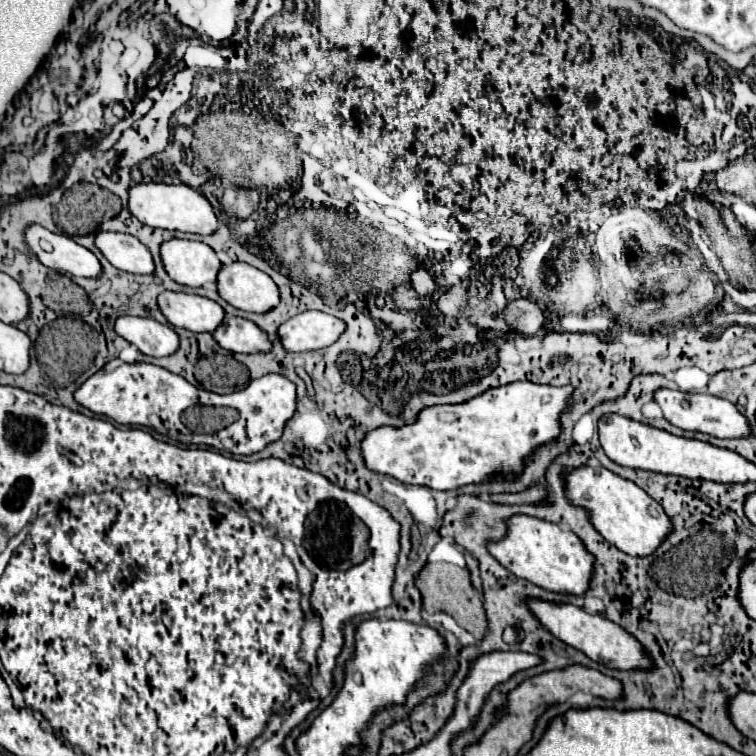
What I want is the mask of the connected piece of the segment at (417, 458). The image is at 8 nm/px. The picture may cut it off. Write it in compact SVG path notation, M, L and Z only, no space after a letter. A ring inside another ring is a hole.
M512 382L498 388L488 388L482 394L460 402L460 404L436 404L422 408L414 422L404 426L378 426L360 442L362 458L368 470L392 476L404 484L428 486L434 490L454 490L464 484L484 482L488 476L506 472L518 474L522 472L522 460L536 448L538 444L550 442L560 434L558 414L566 408L570 400L572 388L556 388L542 386L534 382Z

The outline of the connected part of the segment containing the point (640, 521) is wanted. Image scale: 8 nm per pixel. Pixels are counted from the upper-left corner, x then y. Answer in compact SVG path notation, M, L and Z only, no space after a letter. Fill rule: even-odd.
M590 466L572 468L564 472L562 480L564 480L564 494L568 502L578 508L584 508L598 534L602 534L610 544L614 544L618 550L630 556L652 554L672 530L668 516L664 514L658 502L654 502L632 480L620 478L608 468L600 468L600 470L594 470Z

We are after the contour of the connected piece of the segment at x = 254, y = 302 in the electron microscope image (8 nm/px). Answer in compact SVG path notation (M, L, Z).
M246 262L222 264L216 288L228 304L246 312L268 312L280 302L274 280Z

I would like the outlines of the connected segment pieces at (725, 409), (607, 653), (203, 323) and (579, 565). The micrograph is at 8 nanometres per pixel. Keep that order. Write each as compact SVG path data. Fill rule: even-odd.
M658 388L654 390L654 402L662 408L664 418L684 430L696 430L696 432L706 432L718 438L740 438L748 436L748 420L728 402L710 394L690 394L690 392L680 392L680 390L670 390L670 388Z
M528 596L526 600L528 610L538 618L538 622L558 640L562 640L564 644L584 652L590 660L600 662L608 668L616 668L616 670L630 670L630 668L650 668L650 660L640 652L640 644L636 644L636 640L624 632L618 624L610 622L604 616L592 616L588 612L584 612L582 608L574 606L574 604L558 604L552 600L542 600L542 598L532 598Z
M164 290L158 294L158 308L172 326L190 332L212 332L224 320L224 310L216 302L196 294Z
M526 514L510 516L506 526L506 536L496 542L486 542L486 548L508 572L552 592L584 594L588 590L594 556L586 552L584 544L580 544L580 538L574 532Z

